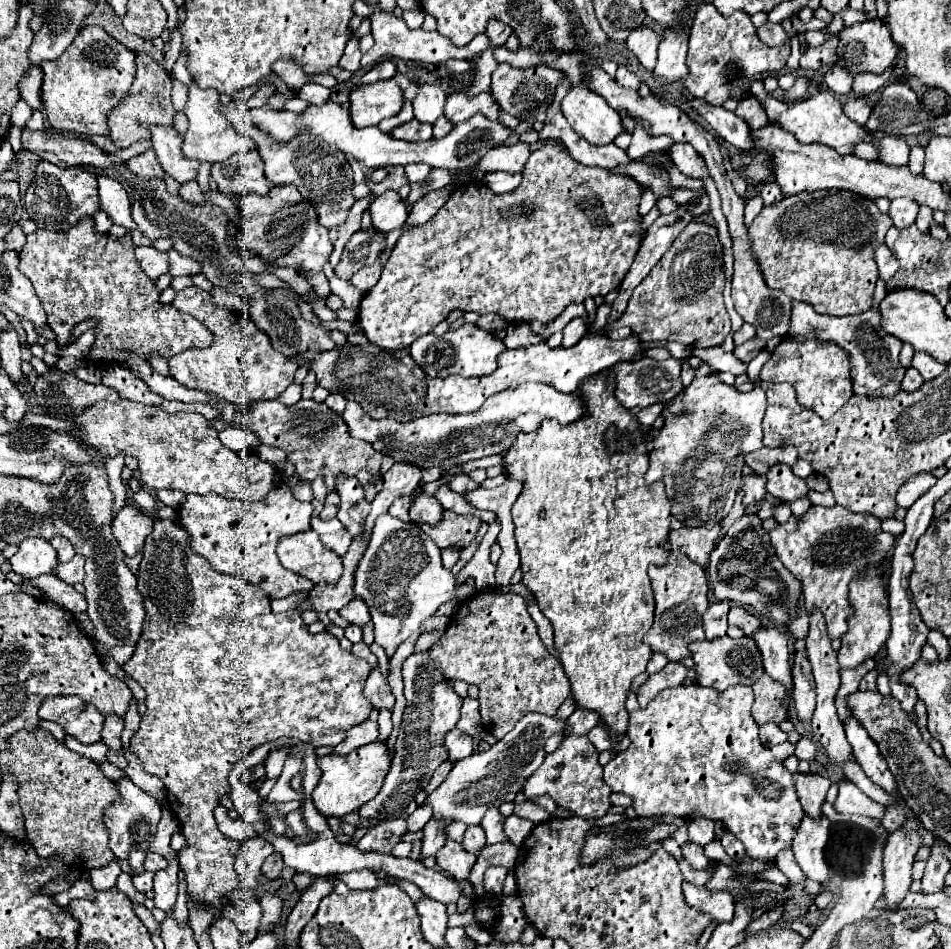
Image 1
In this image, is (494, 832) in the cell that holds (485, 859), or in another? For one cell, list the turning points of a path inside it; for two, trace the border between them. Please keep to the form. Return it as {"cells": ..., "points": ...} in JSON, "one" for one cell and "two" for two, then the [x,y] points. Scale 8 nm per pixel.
{"cells":"two","points":[[487,843],[497,844],[498,842],[505,842],[507,840]]}

